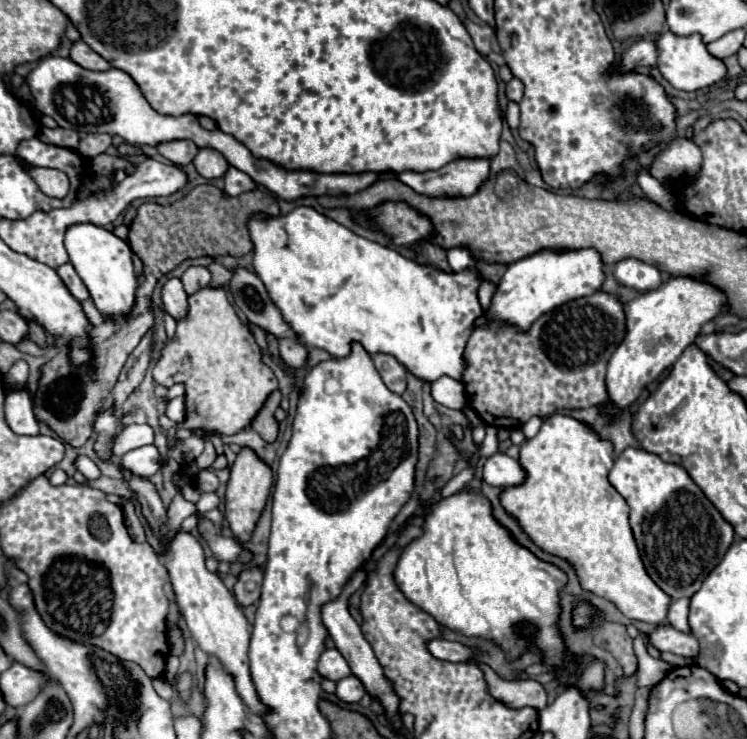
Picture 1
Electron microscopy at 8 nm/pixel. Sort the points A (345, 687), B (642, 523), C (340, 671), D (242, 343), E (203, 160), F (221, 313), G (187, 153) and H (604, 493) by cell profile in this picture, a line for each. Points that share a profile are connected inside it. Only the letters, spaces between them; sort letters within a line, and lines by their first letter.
A
B
C
D F
E
G
H

